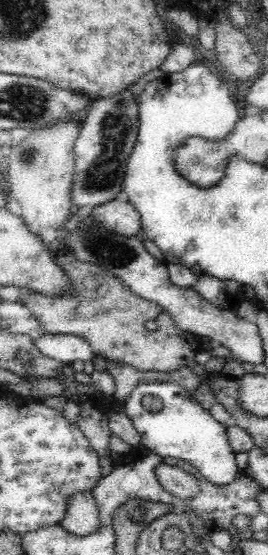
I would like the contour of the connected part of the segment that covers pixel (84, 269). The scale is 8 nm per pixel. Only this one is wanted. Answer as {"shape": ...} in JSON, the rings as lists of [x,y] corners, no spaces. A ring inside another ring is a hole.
{"shape":[[[68,253],[66,256],[55,257],[56,263],[64,268],[66,276],[70,278],[72,287],[76,287],[74,297],[48,297],[35,293],[27,288],[19,289],[19,302],[28,307],[38,322],[46,329],[48,334],[72,334],[86,340],[96,356],[105,357],[106,360],[114,360],[136,368],[138,371],[164,371],[164,373],[176,371],[182,366],[192,366],[194,355],[202,350],[201,340],[194,334],[184,331],[174,324],[172,317],[153,301],[146,301],[136,295],[117,275],[106,271],[94,263],[84,263]],[[148,321],[156,321],[160,326],[156,330],[148,330],[144,324]]]}

